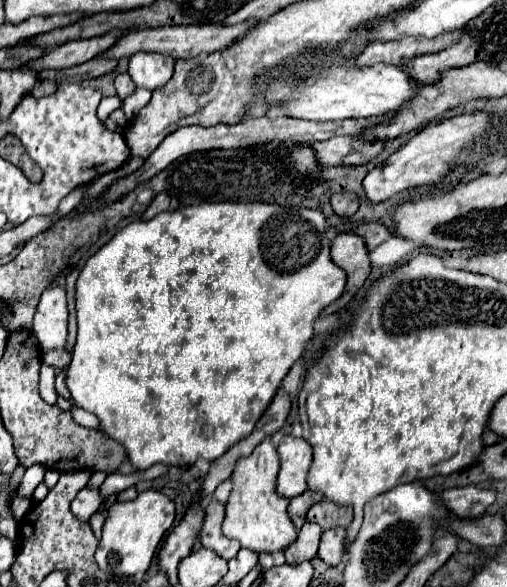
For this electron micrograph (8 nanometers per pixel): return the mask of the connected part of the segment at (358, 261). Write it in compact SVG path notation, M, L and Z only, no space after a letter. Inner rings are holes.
M351 232L337 234L335 240L331 242L331 260L345 270L347 274L345 294L353 296L365 284L371 272L371 262L365 242Z

